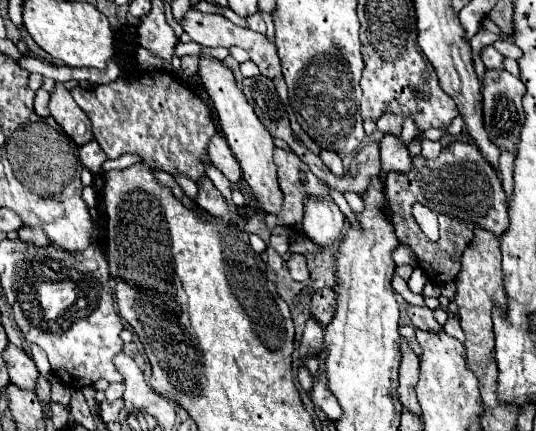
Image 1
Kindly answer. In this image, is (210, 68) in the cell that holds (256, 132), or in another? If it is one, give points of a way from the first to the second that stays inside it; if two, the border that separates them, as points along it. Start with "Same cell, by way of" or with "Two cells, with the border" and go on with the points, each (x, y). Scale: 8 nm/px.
Same cell, by way of (256, 127)

